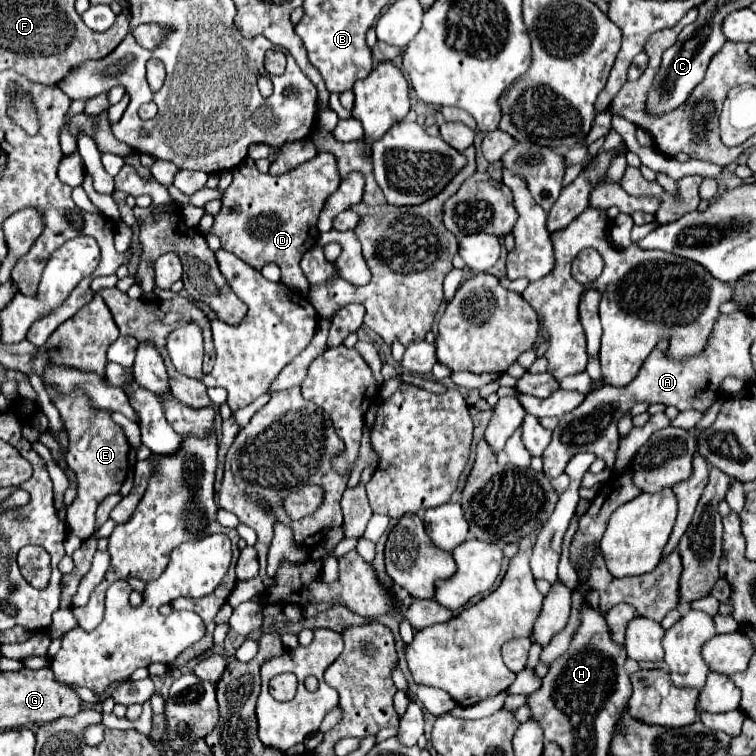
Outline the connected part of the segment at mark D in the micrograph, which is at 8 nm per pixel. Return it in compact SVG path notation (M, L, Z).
M318 153L314 159L280 177L260 173L252 159L244 159L232 175L234 181L222 195L222 209L214 215L210 231L220 239L226 251L234 253L254 269L262 269L266 263L274 261L284 275L284 283L294 287L294 291L308 295L310 285L302 275L300 259L316 245L320 237L316 229L318 215L326 199L338 189L340 177L336 159L330 153Z

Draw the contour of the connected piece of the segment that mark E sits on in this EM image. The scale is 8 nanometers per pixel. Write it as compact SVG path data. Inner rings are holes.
M48 387L52 403L58 407L64 427L68 431L68 453L66 465L78 475L78 495L72 505L66 509L66 527L72 535L80 539L88 539L96 529L96 507L98 503L110 495L118 493L126 473L128 473L128 439L120 425L110 419L110 411L94 411L88 405L88 399L82 393L74 393L70 397L62 397Z

